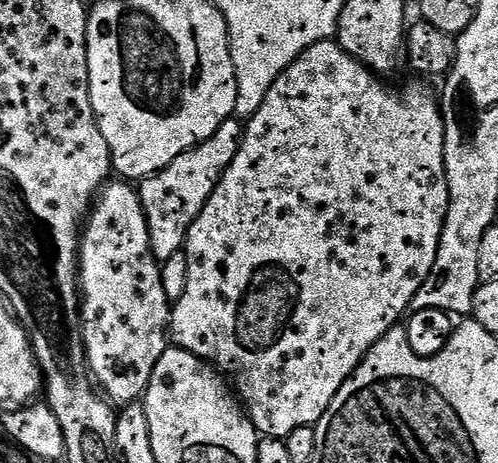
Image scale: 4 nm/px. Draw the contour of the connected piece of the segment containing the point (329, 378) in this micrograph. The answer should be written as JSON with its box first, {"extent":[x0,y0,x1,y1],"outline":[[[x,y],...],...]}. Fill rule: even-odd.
{"extent":[170,39,448,440],"outline":[[[327,39],[321,43],[310,45],[310,49],[302,52],[280,74],[278,81],[274,81],[274,85],[270,85],[270,93],[266,93],[266,101],[262,101],[262,109],[258,109],[258,113],[254,113],[251,119],[247,120],[244,136],[240,139],[240,148],[234,157],[234,161],[230,161],[230,165],[225,169],[223,177],[220,178],[220,184],[216,186],[214,193],[210,193],[210,201],[206,201],[206,205],[202,209],[202,213],[198,213],[194,225],[190,225],[188,241],[185,243],[182,252],[183,258],[188,258],[188,284],[185,285],[180,300],[175,300],[172,308],[170,320],[171,342],[175,346],[181,347],[183,351],[194,353],[204,362],[211,363],[221,375],[225,376],[227,382],[234,388],[235,394],[238,396],[248,418],[256,426],[257,432],[269,439],[285,440],[290,433],[294,433],[294,429],[313,426],[324,416],[330,401],[334,401],[338,389],[342,389],[342,385],[346,380],[356,372],[358,365],[367,357],[368,350],[391,327],[397,326],[404,314],[409,314],[418,289],[422,289],[426,277],[430,277],[430,269],[434,269],[434,261],[438,257],[438,245],[440,244],[442,229],[448,212],[448,178],[446,177],[446,165],[444,164],[444,117],[440,114],[440,104],[437,96],[435,94],[432,96],[420,83],[410,84],[405,91],[395,91],[394,88],[387,87],[380,79],[383,78],[377,72],[372,71],[366,65],[362,65],[357,59],[350,57],[350,53],[342,50],[339,42]]]}

